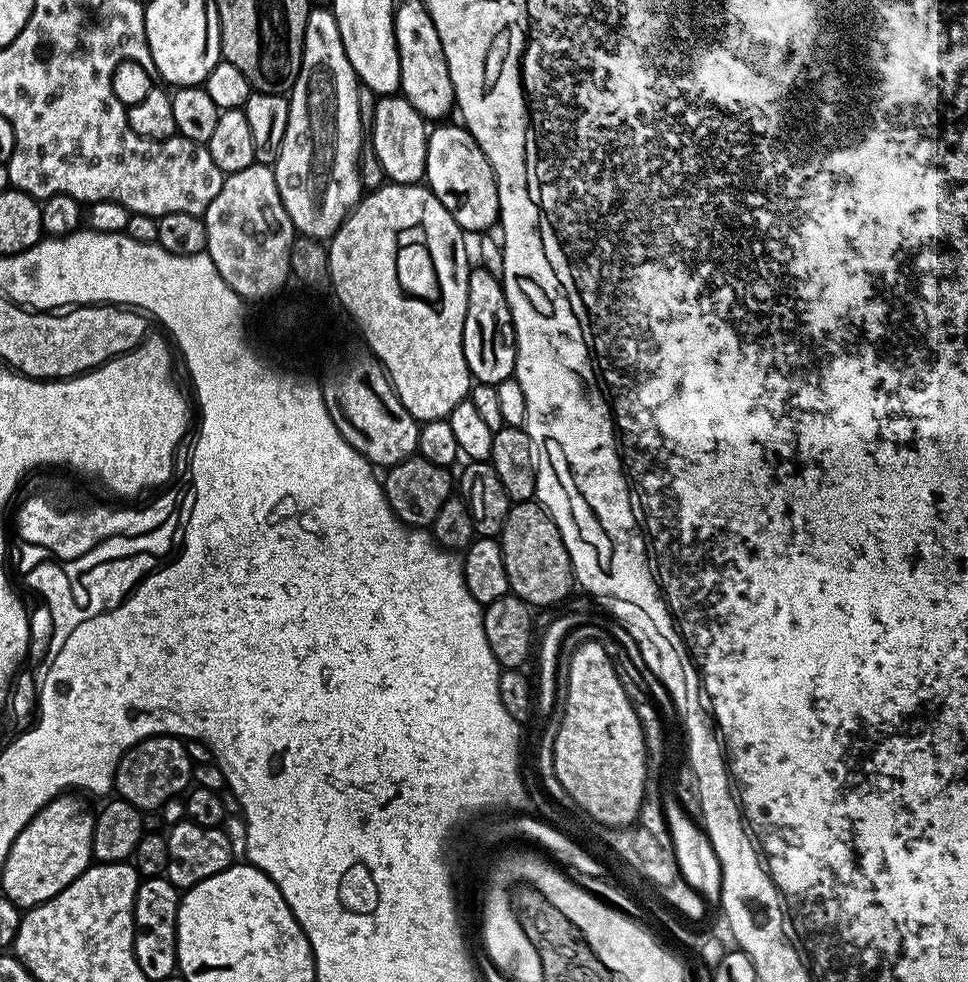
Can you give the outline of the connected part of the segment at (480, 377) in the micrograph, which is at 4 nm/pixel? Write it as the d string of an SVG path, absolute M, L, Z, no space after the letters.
M476 266L469 271L468 274L468 293L466 294L466 322L464 323L464 353L466 354L466 366L470 366L470 374L473 381L478 384L500 384L504 380L513 379L516 370L516 331L512 325L512 315L510 314L510 306L506 302L506 294L501 277L490 274L488 270L481 266Z

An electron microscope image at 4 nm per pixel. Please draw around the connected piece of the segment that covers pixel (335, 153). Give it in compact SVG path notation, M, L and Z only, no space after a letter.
M309 7L302 62L298 78L288 96L286 134L282 134L282 146L278 150L274 171L278 194L282 198L282 206L286 206L286 214L290 214L293 229L312 240L331 240L362 195L360 150L366 140L366 128L360 122L358 110L358 90L361 87L354 74L354 66L350 66L350 58L346 58L346 46L342 46L342 34L331 7Z

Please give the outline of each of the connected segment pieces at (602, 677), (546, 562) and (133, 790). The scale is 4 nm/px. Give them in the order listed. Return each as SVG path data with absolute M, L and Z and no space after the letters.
M597 641L584 642L570 658L566 710L562 714L562 726L559 727L557 741L554 742L554 773L579 811L582 810L590 819L605 824L608 830L620 830L625 826L635 825L636 815L644 801L644 793L649 787L647 760L648 750L636 705L626 696L602 646Z
M539 502L513 503L498 539L511 595L539 610L560 604L571 594L574 577L570 554L562 542L562 534L558 534L558 526Z
M151 736L122 754L114 781L117 797L141 810L159 810L170 799L189 791L193 763L186 754L185 741L174 736Z

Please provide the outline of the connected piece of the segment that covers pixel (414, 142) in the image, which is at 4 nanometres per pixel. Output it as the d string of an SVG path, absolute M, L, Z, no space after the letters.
M402 95L381 96L376 101L374 122L370 126L370 147L378 154L378 162L382 162L385 177L393 184L418 184L424 180L426 170L426 146L430 128L424 116L410 106L410 102Z

